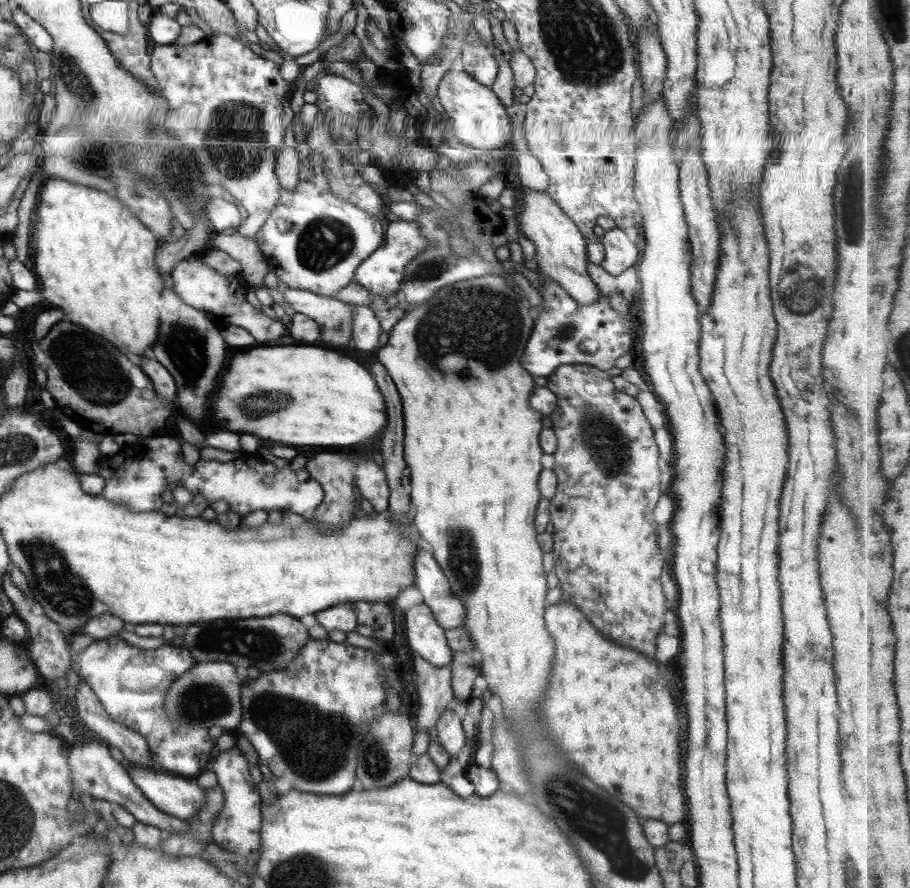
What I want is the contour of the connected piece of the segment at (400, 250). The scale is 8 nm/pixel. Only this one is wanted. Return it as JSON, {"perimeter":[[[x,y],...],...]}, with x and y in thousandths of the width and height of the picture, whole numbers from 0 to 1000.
{"perimeter":[[[457,249],[425,250],[423,256],[421,276],[408,285],[393,298],[388,315],[404,325],[408,331],[415,331],[415,334],[429,334],[435,331],[441,323],[445,302],[463,284],[470,279],[470,268],[464,266]]]}

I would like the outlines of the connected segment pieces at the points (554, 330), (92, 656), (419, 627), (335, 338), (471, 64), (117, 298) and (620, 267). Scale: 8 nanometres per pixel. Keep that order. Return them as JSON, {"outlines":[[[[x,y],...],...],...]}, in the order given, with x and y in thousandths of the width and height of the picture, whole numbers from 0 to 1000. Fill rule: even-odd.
{"outlines":[[[[592,304],[593,322],[590,328],[596,334],[596,349],[587,350],[585,376],[578,387],[574,412],[589,423],[604,423],[614,412],[645,410],[657,417],[673,414],[675,408],[686,399],[695,396],[697,376],[695,363],[682,355],[670,342],[670,337],[659,329],[657,340],[637,345],[619,327],[618,321]]],[[[121,715],[105,721],[89,736],[80,735],[79,727],[76,727],[76,733],[79,753],[92,769],[99,771],[121,809],[163,834],[171,865],[202,877],[220,874],[220,865],[225,865],[230,859],[233,854],[231,847],[236,840],[230,821],[207,814],[190,821],[185,806],[178,802],[186,775],[196,762],[216,748],[204,730],[193,730],[193,726],[182,722],[173,732],[155,732],[148,726],[136,725],[131,716]],[[80,739],[84,741],[80,742]]],[[[462,679],[444,693],[453,735],[458,735],[477,751],[493,751],[499,732],[489,717],[489,708],[480,702],[475,688]]],[[[315,324],[310,332],[325,352],[335,354],[347,361],[352,367],[354,387],[369,392],[387,385],[389,343],[327,325]]],[[[519,47],[515,51],[511,51],[507,59],[509,79],[519,86],[523,92],[530,95],[530,97],[540,98],[543,90],[545,90],[545,83],[547,81],[547,71],[545,71],[545,68],[541,62],[541,56],[529,47]]],[[[54,199],[53,203],[45,207],[37,239],[40,239],[38,244],[41,247],[38,248],[40,252],[34,253],[35,269],[33,274],[40,275],[40,278],[36,289],[32,294],[32,298],[44,320],[46,320],[43,323],[43,331],[46,332],[47,339],[54,343],[59,342],[59,345],[63,345],[65,349],[70,351],[70,358],[77,360],[77,363],[88,365],[88,367],[92,367],[92,369],[103,374],[103,376],[116,381],[132,396],[135,396],[141,402],[141,405],[155,412],[157,401],[162,398],[166,399],[166,390],[173,380],[176,345],[180,340],[178,339],[177,329],[182,323],[178,314],[175,313],[175,306],[173,306],[173,300],[169,295],[173,276],[175,275],[171,266],[156,252],[156,249],[151,243],[147,243],[147,240],[143,238],[143,234],[138,230],[132,227],[132,225],[127,225],[124,218],[82,207],[81,205],[75,205],[75,203],[67,203],[66,200]]],[[[678,256],[665,261],[660,268],[660,275],[665,279],[665,289],[660,301],[680,314],[689,315],[696,305],[698,295],[703,293],[701,280],[695,274],[684,258]]]]}

